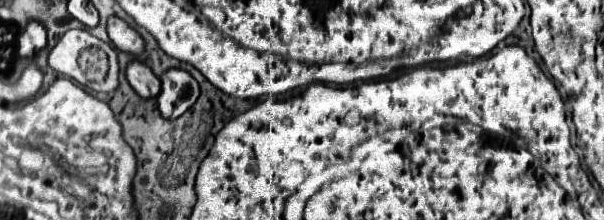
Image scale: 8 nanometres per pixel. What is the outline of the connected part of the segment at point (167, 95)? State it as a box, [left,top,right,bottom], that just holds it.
[158,69,200,119]

